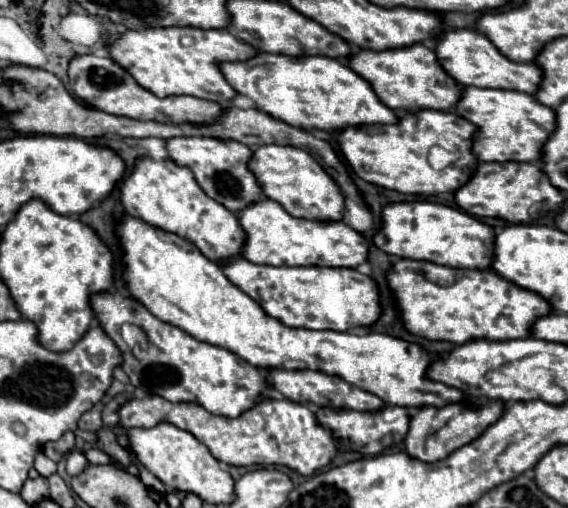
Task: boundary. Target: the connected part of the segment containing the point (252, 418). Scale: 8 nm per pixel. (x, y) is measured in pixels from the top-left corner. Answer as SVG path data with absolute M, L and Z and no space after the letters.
M144 396L132 398L118 408L118 424L116 430L128 428L152 428L158 422L174 424L190 434L194 434L202 444L208 446L212 456L230 466L288 466L302 476L312 476L316 470L330 464L334 452L338 450L338 442L330 434L330 430L322 428L316 422L314 412L296 402L286 400L262 400L240 418L214 416L198 404L174 404L162 396Z

